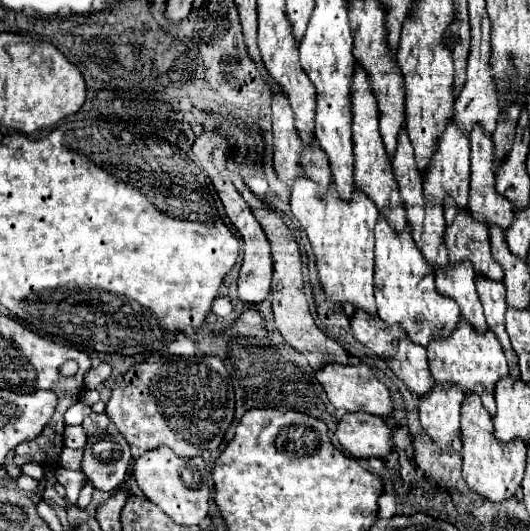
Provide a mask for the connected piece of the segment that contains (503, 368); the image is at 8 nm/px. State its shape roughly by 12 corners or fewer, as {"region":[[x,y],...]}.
{"region":[[461,319],[427,345],[439,385],[475,391],[495,415],[509,373],[495,333]]}

